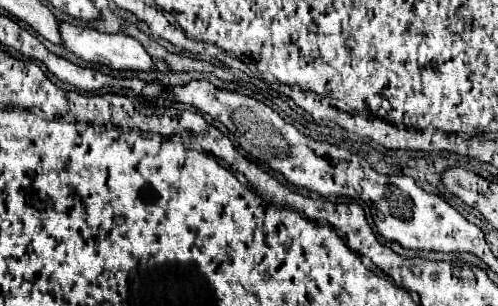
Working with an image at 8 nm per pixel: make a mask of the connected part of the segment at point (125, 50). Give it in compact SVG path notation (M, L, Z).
M62 23L60 33L62 33L62 39L64 39L64 47L84 61L106 65L106 67L118 69L118 71L128 71L128 69L132 69L132 71L154 71L156 69L154 61L146 53L146 49L136 39L132 39L128 35L100 33L100 31L88 29L88 27L74 27L70 23Z

